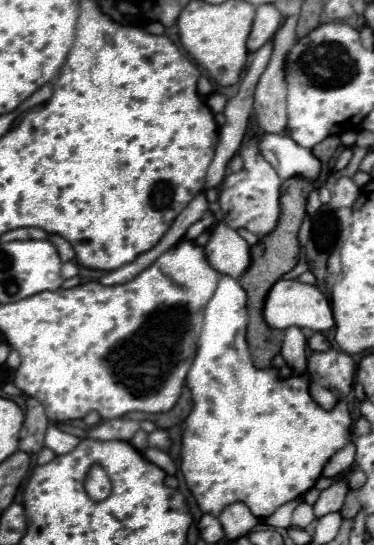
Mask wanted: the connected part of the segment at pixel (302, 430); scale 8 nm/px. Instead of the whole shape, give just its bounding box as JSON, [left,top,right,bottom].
[180,276,352,518]

